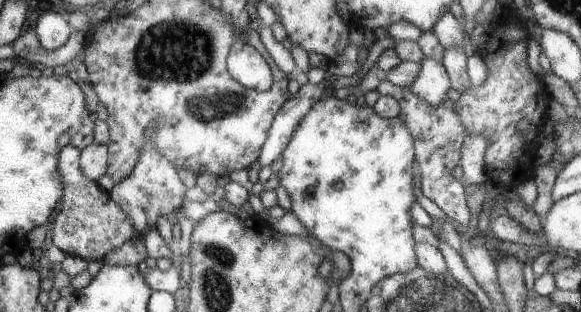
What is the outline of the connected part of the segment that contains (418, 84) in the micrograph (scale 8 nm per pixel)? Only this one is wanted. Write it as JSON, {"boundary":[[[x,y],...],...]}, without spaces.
{"boundary":[[[423,57],[420,62],[418,77],[407,87],[415,96],[426,101],[432,107],[443,102],[451,88],[450,80],[442,64]]]}

